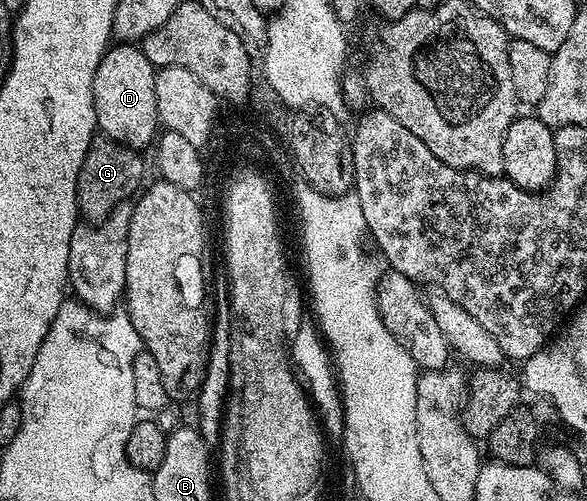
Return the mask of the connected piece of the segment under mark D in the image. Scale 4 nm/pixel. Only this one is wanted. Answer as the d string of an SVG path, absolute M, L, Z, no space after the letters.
M131 42L108 47L97 66L97 74L93 74L95 122L102 135L132 150L143 150L147 143L150 145L156 139L161 128L157 114L156 71L155 65L145 58L142 47Z

